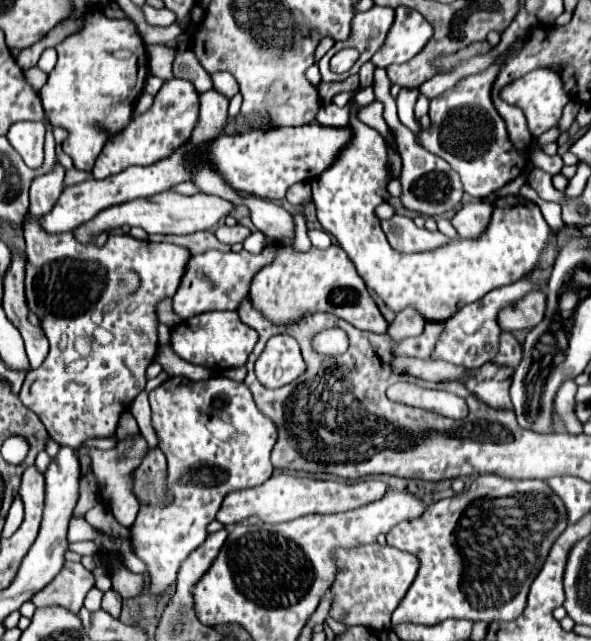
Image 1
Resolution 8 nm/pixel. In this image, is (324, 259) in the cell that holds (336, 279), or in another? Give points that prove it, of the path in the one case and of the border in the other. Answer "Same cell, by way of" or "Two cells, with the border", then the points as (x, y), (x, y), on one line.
Same cell, by way of (327, 270)

